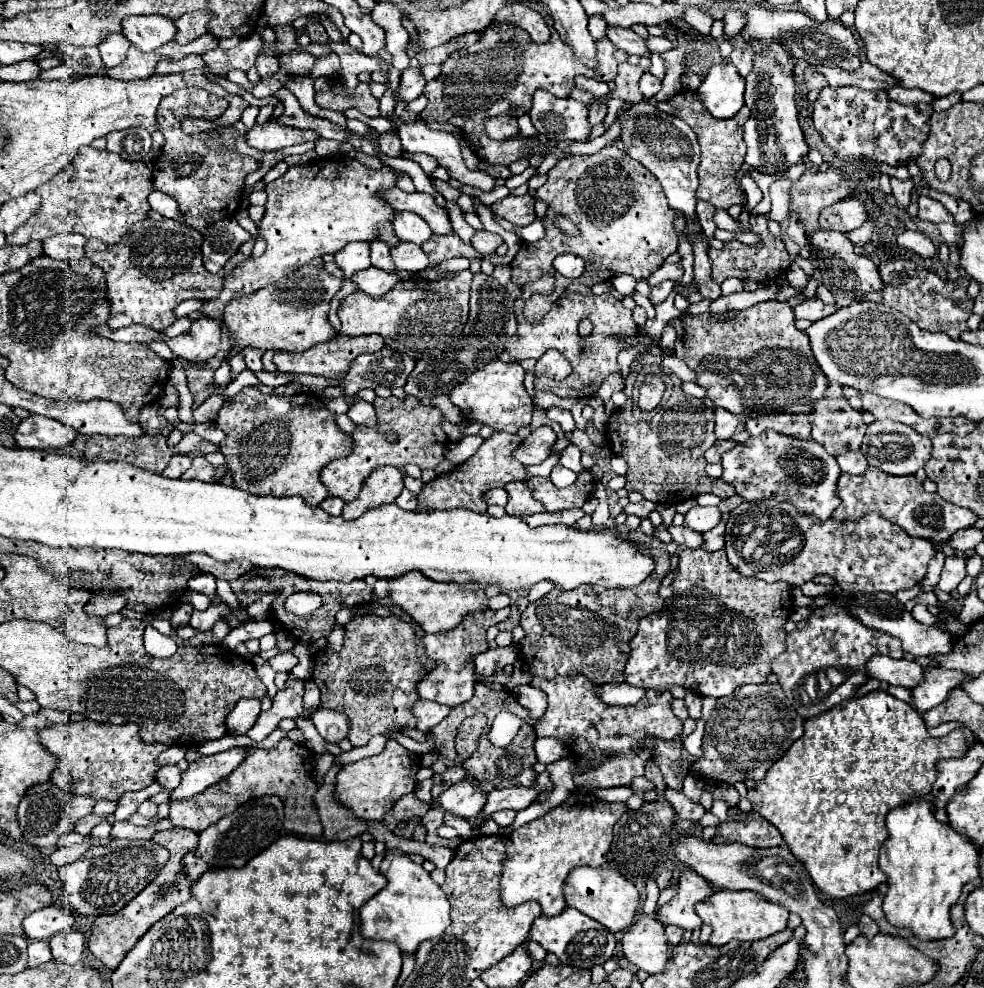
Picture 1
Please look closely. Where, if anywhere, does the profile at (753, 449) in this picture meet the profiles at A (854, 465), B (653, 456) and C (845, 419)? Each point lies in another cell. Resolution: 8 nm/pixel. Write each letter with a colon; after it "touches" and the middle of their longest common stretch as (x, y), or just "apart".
A: touches (837, 464)
B: touches (729, 483)
C: touches (823, 446)

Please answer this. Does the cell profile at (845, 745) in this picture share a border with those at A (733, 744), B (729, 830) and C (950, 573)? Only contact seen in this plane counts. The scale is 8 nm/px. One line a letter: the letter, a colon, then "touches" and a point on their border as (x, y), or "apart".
A: touches (780, 757)
B: touches (771, 823)
C: apart

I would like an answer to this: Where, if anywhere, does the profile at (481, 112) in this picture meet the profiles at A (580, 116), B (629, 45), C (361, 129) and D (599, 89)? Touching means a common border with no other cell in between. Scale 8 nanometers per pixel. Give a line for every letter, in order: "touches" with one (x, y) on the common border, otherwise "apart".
A: touches (549, 91)
B: touches (611, 41)
C: apart
D: touches (589, 77)

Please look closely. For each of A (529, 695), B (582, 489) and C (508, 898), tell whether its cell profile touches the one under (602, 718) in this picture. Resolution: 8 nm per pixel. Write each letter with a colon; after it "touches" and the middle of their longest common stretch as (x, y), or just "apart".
A: touches (546, 700)
B: apart
C: touches (581, 794)

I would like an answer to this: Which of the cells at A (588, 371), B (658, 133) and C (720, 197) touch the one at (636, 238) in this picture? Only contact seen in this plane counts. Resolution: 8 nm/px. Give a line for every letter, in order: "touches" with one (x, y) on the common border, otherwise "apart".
A: touches (537, 278)
B: touches (657, 179)
C: apart

